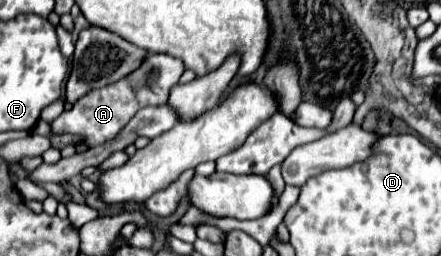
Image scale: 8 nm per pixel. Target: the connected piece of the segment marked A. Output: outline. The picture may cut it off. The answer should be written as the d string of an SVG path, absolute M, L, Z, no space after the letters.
M149 54L137 70L127 74L115 84L103 86L101 90L91 90L87 96L79 98L69 110L65 110L59 118L55 118L51 126L51 134L77 134L83 136L83 144L87 148L99 146L119 134L121 128L145 106L161 106L169 98L169 90L179 82L185 66L181 60L169 54Z

